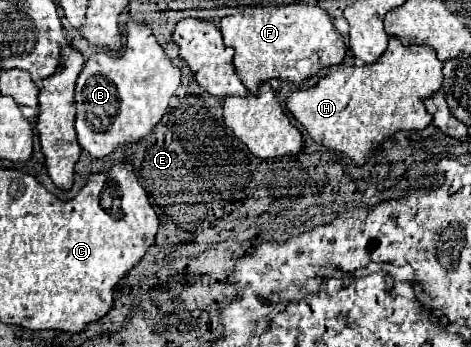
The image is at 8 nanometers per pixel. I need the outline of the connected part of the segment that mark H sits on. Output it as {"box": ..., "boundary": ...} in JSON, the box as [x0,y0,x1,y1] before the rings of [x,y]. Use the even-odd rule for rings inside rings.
{"box":[286,38,442,166],"boundary":[[[390,38],[386,52],[370,66],[342,66],[320,80],[318,86],[310,90],[298,90],[290,94],[286,108],[304,126],[304,130],[314,138],[314,142],[350,156],[356,166],[368,162],[374,150],[382,148],[384,140],[400,130],[424,130],[432,118],[424,108],[424,98],[434,96],[442,90],[442,62],[438,62],[434,50],[426,46],[402,46],[398,38]]]}

